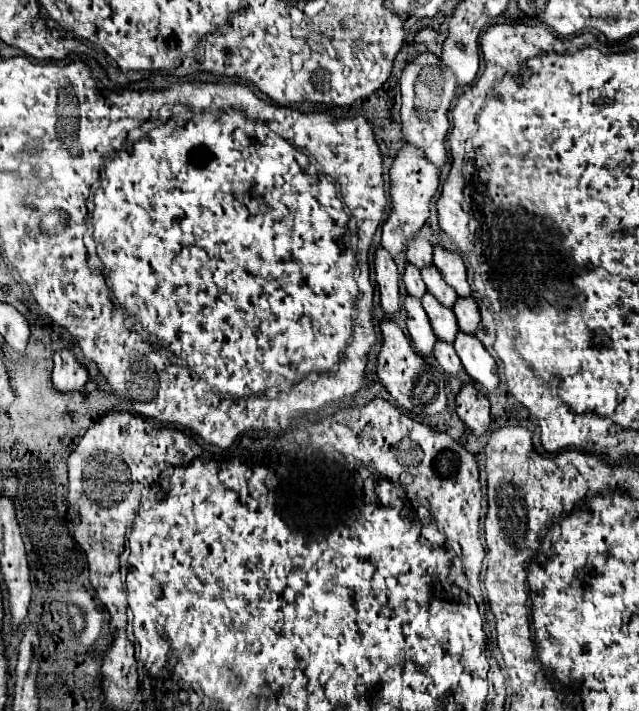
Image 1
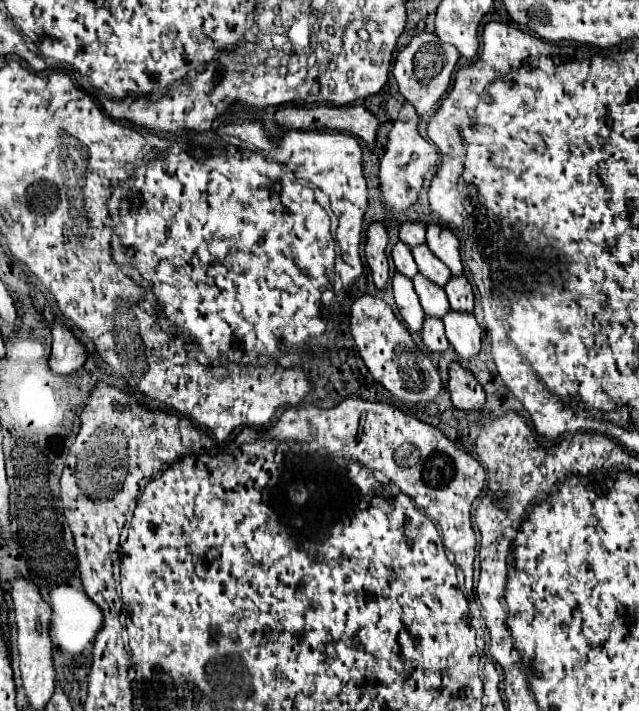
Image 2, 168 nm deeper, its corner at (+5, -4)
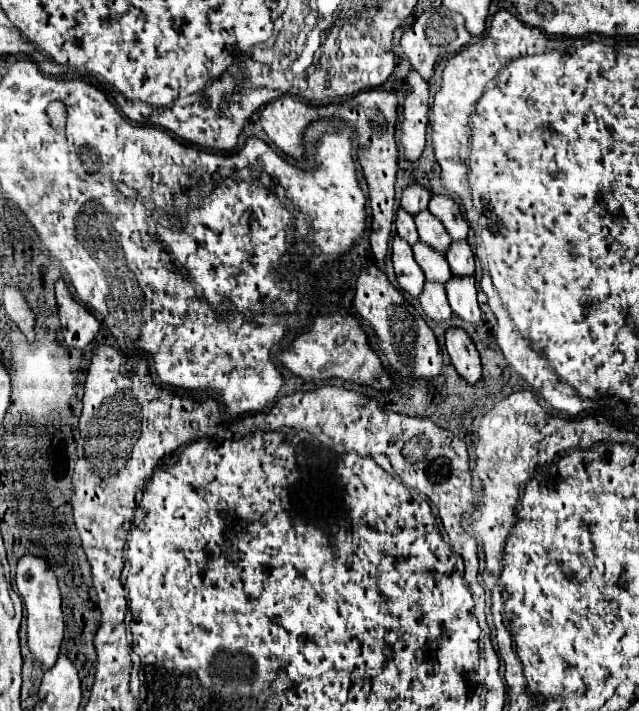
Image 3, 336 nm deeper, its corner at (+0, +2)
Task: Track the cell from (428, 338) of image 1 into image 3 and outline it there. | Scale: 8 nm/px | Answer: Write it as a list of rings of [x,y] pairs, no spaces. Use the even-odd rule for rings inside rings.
[[[398,235],[392,239],[392,263],[394,263],[394,273],[398,277],[400,287],[418,299],[424,287],[424,275],[418,263],[414,261],[412,247],[406,243],[406,239],[398,239]]]

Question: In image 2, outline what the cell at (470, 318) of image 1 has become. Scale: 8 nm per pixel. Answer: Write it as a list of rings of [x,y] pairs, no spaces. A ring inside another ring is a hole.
[[[451,277],[451,281],[445,285],[445,293],[453,311],[473,313],[473,291],[465,277]]]

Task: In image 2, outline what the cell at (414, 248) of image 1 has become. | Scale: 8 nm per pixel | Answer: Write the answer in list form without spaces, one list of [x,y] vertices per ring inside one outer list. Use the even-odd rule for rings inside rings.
[[[417,221],[401,223],[401,227],[399,227],[399,239],[405,241],[405,245],[409,249],[413,249],[417,245],[423,245],[425,243],[425,225],[417,223]]]

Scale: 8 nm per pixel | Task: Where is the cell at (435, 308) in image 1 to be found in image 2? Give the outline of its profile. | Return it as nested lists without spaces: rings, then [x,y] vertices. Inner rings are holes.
[[[419,273],[413,277],[413,285],[415,285],[415,293],[417,293],[419,299],[421,299],[421,307],[423,307],[425,315],[443,319],[445,313],[451,311],[449,301],[447,301],[447,297],[445,297],[445,291],[443,291],[439,285],[427,281],[427,279],[425,279],[423,275],[419,275]]]

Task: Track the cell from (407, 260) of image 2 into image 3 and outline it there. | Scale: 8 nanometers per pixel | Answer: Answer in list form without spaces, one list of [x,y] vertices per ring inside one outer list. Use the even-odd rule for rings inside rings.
[[[402,207],[396,213],[396,229],[402,239],[406,239],[410,245],[418,241],[418,231],[414,227],[414,217],[408,211],[402,211]]]

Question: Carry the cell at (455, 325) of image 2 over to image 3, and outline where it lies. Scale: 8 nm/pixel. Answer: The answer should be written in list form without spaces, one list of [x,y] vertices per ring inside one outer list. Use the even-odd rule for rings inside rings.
[[[452,275],[450,283],[446,283],[446,293],[448,293],[448,301],[450,301],[452,311],[460,319],[464,319],[468,323],[480,323],[482,311],[476,301],[474,275],[470,275],[470,279],[454,279],[454,275]]]

